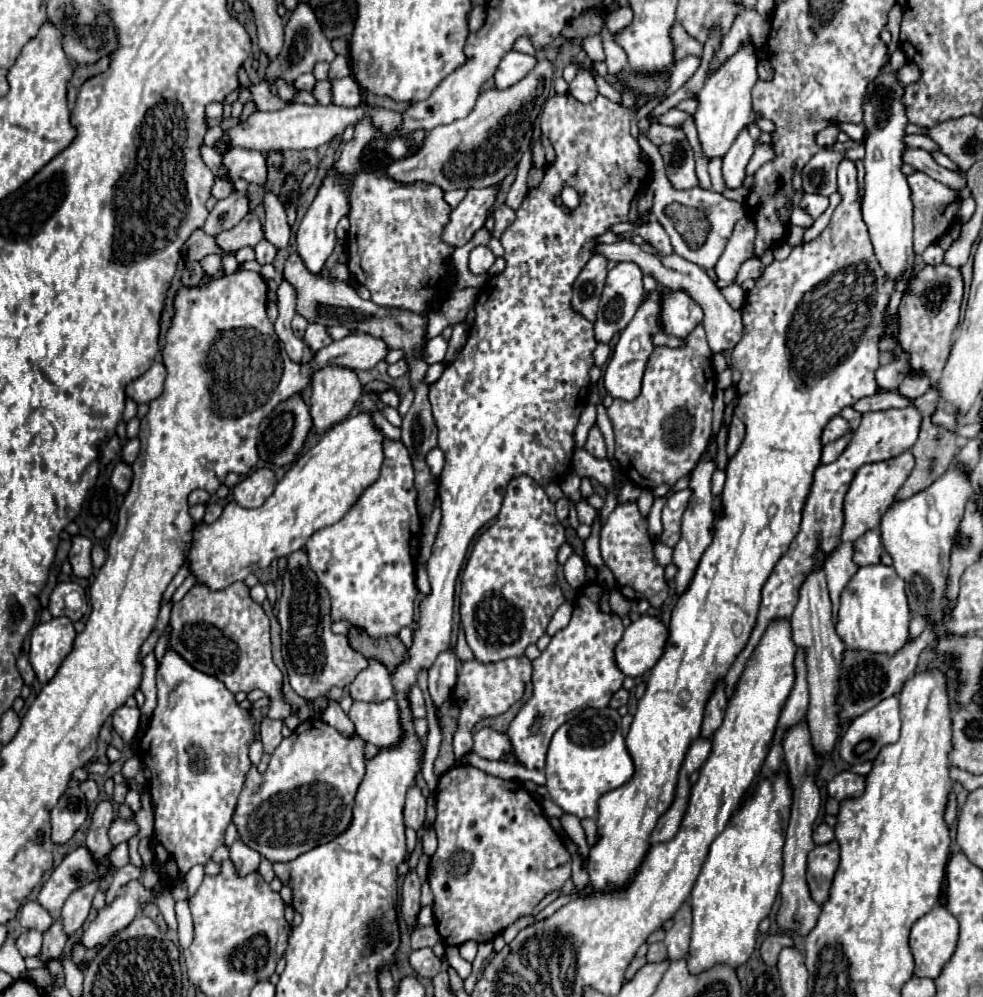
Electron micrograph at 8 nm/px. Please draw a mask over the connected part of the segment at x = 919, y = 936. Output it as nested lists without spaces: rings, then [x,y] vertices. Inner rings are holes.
[[[937,905],[923,915],[911,929],[911,951],[915,957],[915,975],[935,979],[951,959],[959,935],[957,919]]]

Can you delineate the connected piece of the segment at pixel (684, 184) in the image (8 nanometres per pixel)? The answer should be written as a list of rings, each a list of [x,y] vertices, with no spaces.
[[[687,141],[685,143],[663,143],[659,147],[659,153],[663,157],[667,177],[677,189],[697,187],[699,179],[695,175],[695,155]]]

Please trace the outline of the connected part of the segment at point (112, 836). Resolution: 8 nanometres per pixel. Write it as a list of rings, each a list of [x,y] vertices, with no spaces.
[[[115,819],[113,823],[111,823],[111,827],[109,827],[109,841],[111,841],[111,845],[119,845],[119,843],[125,843],[125,841],[129,841],[133,835],[137,833],[137,825],[135,825],[135,821],[131,819],[131,821],[123,821],[123,819]]]

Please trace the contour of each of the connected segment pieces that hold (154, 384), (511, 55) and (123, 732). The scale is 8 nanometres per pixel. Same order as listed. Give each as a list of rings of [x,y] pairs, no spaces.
[[[153,363],[149,371],[145,371],[141,377],[137,377],[135,381],[131,381],[127,385],[125,395],[129,399],[133,399],[137,405],[149,403],[149,401],[157,399],[157,395],[161,395],[165,375],[167,375],[165,365],[163,363]]]
[[[509,51],[507,57],[501,59],[497,71],[495,71],[495,85],[497,89],[507,89],[521,81],[533,67],[535,67],[535,57],[523,55],[517,51]]]
[[[127,705],[119,707],[113,713],[113,729],[125,743],[133,741],[139,727],[139,717],[141,717],[141,711],[137,707],[127,707]]]

